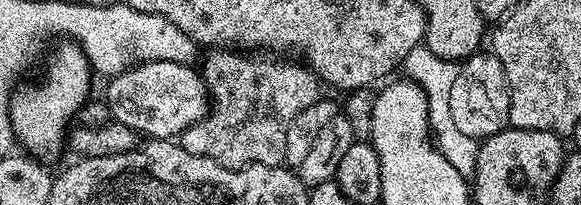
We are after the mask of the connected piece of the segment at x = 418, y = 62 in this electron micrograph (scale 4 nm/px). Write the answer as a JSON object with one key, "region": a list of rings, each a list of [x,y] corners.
{"region":[[[420,44],[413,48],[413,52],[409,52],[409,56],[405,56],[401,70],[402,73],[407,73],[404,75],[410,81],[415,82],[425,92],[429,104],[429,124],[433,141],[438,146],[441,156],[445,156],[445,160],[449,160],[449,164],[453,164],[453,168],[457,168],[457,172],[461,172],[463,178],[471,180],[474,179],[478,164],[480,143],[457,129],[449,109],[449,91],[453,88],[453,80],[457,80],[459,68],[460,63],[445,60],[437,56],[437,52],[429,52],[426,44]]]}

